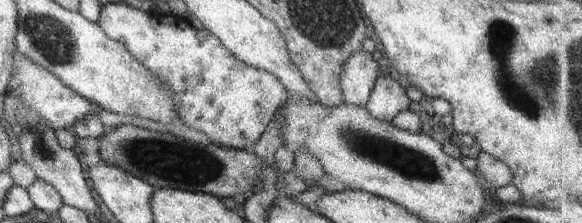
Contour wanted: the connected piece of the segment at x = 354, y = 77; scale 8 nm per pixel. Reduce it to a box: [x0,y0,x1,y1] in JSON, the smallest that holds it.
[341,52,379,107]

